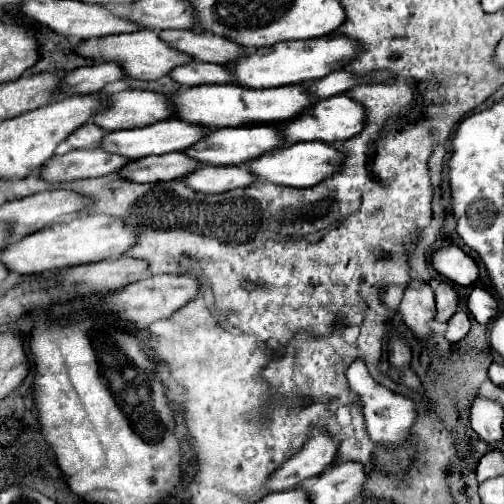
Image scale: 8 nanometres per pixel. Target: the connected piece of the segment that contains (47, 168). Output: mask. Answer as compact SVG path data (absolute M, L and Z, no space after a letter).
M101 148L87 150L71 150L63 156L53 156L43 168L41 178L49 182L61 180L77 180L77 178L97 178L119 172L123 164L129 164L123 156L113 156L109 152L101 152Z

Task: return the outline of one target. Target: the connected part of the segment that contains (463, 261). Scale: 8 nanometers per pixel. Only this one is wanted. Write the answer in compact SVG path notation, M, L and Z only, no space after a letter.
M447 246L441 250L435 250L431 254L433 268L443 274L447 280L461 284L461 286L473 286L479 280L479 266L471 256L467 256L457 246Z

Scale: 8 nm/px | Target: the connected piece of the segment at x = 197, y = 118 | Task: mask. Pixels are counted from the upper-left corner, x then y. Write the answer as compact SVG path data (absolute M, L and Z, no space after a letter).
M205 84L197 88L189 88L185 92L173 94L175 104L175 116L209 126L209 128L225 128L225 126L249 126L249 124L283 124L285 120L293 120L301 108L309 108L309 104L315 104L317 100L305 96L305 84L297 86L279 86L269 90L251 90L241 88L237 84Z

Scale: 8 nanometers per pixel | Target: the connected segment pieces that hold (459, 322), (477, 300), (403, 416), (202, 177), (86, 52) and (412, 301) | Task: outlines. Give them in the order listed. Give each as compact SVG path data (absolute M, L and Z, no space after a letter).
M455 312L453 316L451 316L451 320L447 322L447 332L445 332L445 338L449 340L449 342L459 342L459 340L463 340L465 336L467 336L467 332L469 332L469 326L471 326L471 320L469 320L469 314L467 312Z
M477 286L473 288L473 292L471 292L469 300L467 300L467 306L469 306L471 314L475 316L475 320L479 324L489 324L499 312L499 304L493 298L493 294L483 290L483 288L477 288Z
M355 360L347 372L345 372L347 380L349 380L349 386L353 392L359 394L359 400L361 400L361 406L363 406L363 414L365 414L365 422L367 422L367 432L371 436L371 440L375 442L385 442L389 446L399 446L407 436L409 436L409 430L411 430L411 424L417 416L415 412L415 404L413 400L405 398L405 396L399 396L399 394L393 394L391 390L379 386L371 374L367 372L365 364L361 360Z
M200 165L195 172L183 178L193 190L205 194L219 194L233 188L243 188L253 184L257 176L249 172L247 166L212 166Z
M139 30L133 34L113 34L97 40L81 40L77 44L77 52L85 58L101 58L107 62L115 60L123 66L129 78L137 78L137 80L159 80L163 76L169 76L173 68L193 62L193 58L187 56L185 52L179 52L175 48L169 48L169 44L163 44L153 30Z
M423 284L423 288L407 286L403 300L399 304L399 312L403 314L405 324L417 338L427 338L431 334L431 320L437 314L433 288L431 284Z

